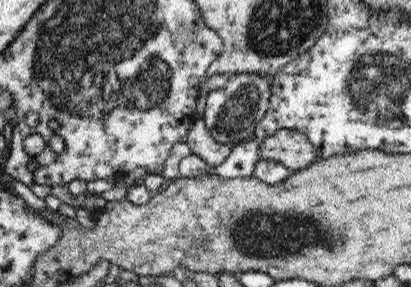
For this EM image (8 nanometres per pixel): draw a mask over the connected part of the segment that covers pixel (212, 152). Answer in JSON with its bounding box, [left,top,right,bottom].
[186,118,233,169]

